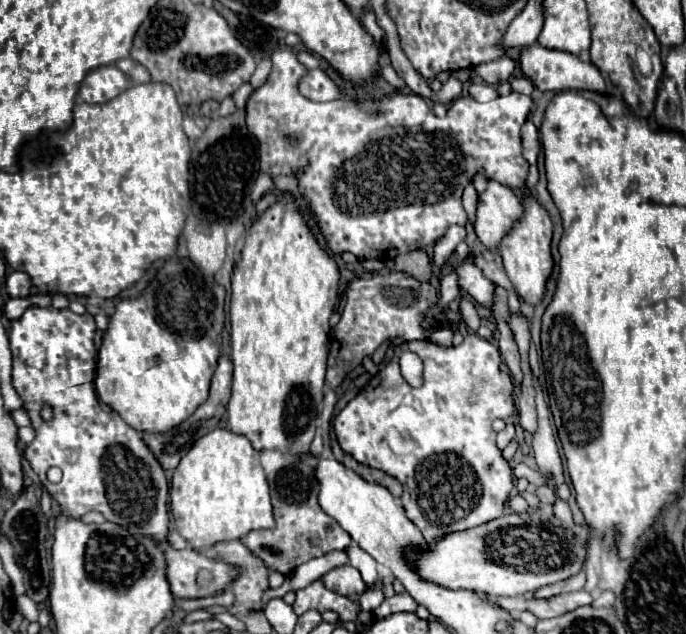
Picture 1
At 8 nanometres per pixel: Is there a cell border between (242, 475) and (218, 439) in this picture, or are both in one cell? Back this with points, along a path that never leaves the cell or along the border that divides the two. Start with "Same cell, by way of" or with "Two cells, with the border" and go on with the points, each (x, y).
Same cell, by way of (244, 465)

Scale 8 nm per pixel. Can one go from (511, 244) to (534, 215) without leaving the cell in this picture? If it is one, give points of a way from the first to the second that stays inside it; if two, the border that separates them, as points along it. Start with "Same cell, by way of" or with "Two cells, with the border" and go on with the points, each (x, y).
Same cell, by way of (521, 230)

